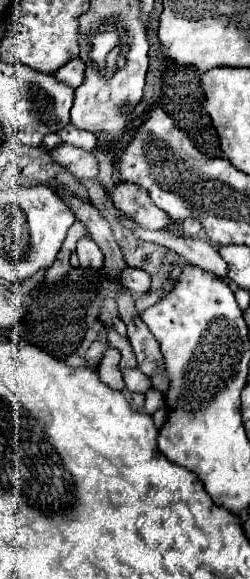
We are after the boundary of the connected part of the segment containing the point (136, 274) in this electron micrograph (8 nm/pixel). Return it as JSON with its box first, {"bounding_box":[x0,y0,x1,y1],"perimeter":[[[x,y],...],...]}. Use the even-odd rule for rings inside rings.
{"bounding_box":[121,268,151,294],"perimeter":[[[125,268],[121,274],[121,284],[133,294],[145,294],[151,288],[151,276],[139,268]]]}

